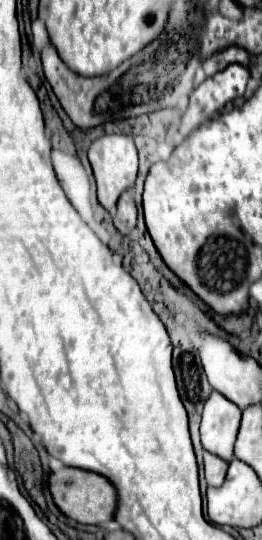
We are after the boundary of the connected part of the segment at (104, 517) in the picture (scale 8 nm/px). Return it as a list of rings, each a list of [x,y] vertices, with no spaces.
[[[61,468],[57,472],[51,472],[49,478],[49,492],[53,496],[55,506],[71,520],[79,524],[103,524],[113,520],[115,504],[117,504],[117,494],[115,488],[107,478],[95,472],[79,470],[79,468]]]

